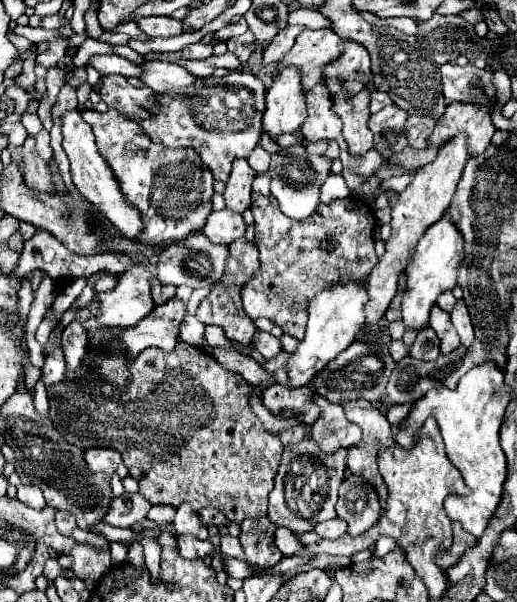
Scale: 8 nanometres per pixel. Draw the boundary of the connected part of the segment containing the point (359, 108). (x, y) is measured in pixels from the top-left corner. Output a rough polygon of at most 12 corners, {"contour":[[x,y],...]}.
{"contour":[[369,91],[337,93],[333,111],[353,157],[373,145]]}

